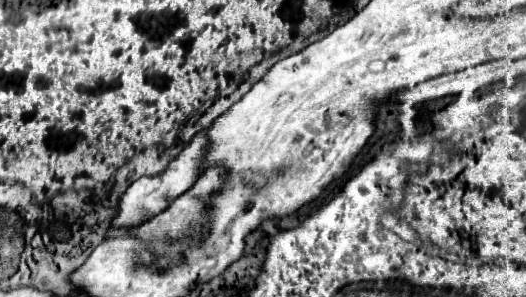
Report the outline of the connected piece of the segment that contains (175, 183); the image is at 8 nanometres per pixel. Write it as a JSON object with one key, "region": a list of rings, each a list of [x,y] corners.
{"region":[[[202,131],[200,135],[196,135],[192,139],[192,143],[174,159],[170,161],[168,169],[164,173],[160,173],[158,177],[140,177],[136,179],[128,189],[126,193],[120,197],[120,203],[118,203],[118,215],[114,217],[112,221],[112,227],[118,227],[118,225],[138,225],[158,213],[162,213],[170,201],[174,201],[178,195],[182,195],[184,191],[188,191],[196,177],[198,177],[198,167],[200,167],[200,157],[202,157],[202,149],[206,147],[208,139],[206,139],[206,131]]]}

